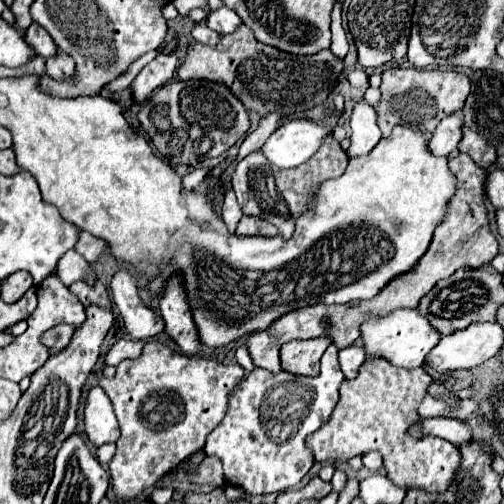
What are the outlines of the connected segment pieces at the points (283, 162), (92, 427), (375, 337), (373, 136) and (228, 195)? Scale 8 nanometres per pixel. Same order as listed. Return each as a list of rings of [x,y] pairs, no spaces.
[[[307,118],[289,120],[271,134],[261,152],[277,168],[295,168],[307,162],[317,152],[321,140],[327,134],[329,130],[321,122],[313,122]]]
[[[99,386],[91,388],[87,394],[83,422],[89,442],[97,448],[115,442],[119,436],[119,424],[113,414],[113,406],[109,402],[109,396],[105,396],[105,392]]]
[[[393,310],[381,318],[369,318],[361,326],[361,340],[367,358],[385,358],[399,368],[419,368],[425,362],[427,352],[439,342],[441,334],[431,328],[431,324],[417,314],[417,310]]]
[[[359,101],[352,112],[351,120],[351,146],[347,154],[351,158],[365,156],[377,142],[381,140],[381,130],[377,128],[377,114],[375,109],[366,101]]]
[[[227,190],[225,192],[225,202],[223,202],[223,214],[221,216],[223,216],[225,224],[227,224],[227,230],[233,234],[235,228],[237,228],[237,222],[243,216],[243,212],[241,212],[241,208],[237,204],[237,198],[233,194],[233,190]]]

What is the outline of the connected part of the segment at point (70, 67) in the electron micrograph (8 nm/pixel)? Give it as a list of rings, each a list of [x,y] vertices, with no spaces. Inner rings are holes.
[[[57,50],[57,54],[53,58],[47,58],[45,74],[55,80],[71,78],[75,74],[75,62],[73,62],[73,58],[69,58],[69,54],[65,54],[63,50]]]

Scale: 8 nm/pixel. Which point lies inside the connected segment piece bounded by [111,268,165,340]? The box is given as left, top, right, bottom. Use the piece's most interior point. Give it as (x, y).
(141, 322)

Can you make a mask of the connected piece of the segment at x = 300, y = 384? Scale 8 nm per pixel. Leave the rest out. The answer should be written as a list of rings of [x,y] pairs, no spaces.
[[[329,346],[321,358],[321,374],[317,378],[297,378],[295,382],[281,382],[281,374],[271,374],[262,368],[255,368],[229,396],[229,410],[221,424],[209,434],[205,444],[205,454],[217,456],[223,462],[225,478],[229,484],[243,488],[251,496],[285,492],[295,486],[313,466],[313,454],[305,444],[305,438],[321,428],[329,420],[337,400],[339,386],[345,380],[337,360],[337,346]]]

